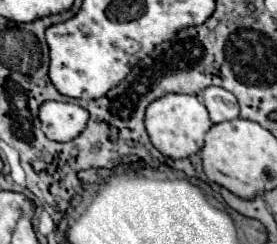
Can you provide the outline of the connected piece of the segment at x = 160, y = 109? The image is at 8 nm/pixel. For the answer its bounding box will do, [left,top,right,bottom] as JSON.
[146,95,212,159]

